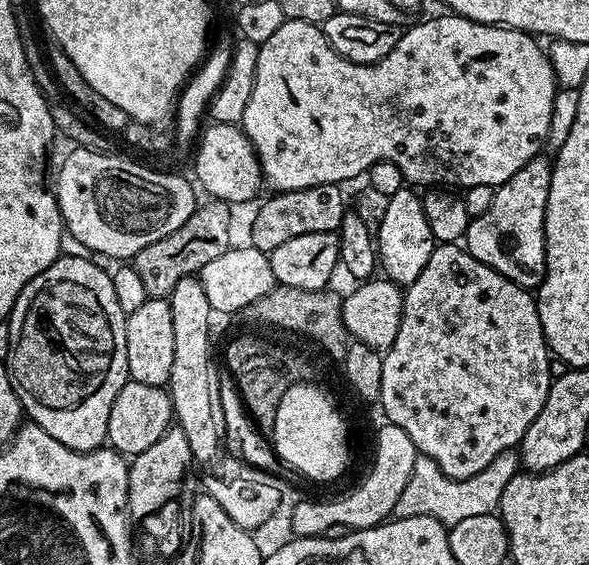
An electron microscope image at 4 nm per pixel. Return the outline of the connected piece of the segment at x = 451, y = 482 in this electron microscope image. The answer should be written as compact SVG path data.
M428 456L418 457L413 465L411 480L407 488L403 488L401 498L397 501L396 513L403 518L410 518L416 514L429 514L445 523L446 527L459 524L467 516L479 516L490 513L500 503L501 492L509 479L513 477L515 467L509 456L496 458L487 468L483 468L470 478L448 478L437 463Z

